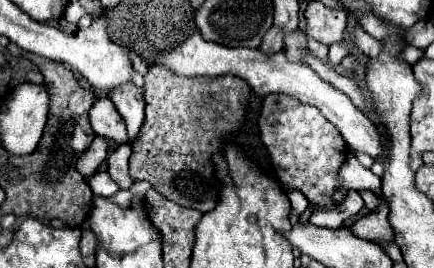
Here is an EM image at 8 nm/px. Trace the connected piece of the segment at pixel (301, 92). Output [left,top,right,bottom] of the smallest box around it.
[153,33,383,157]

